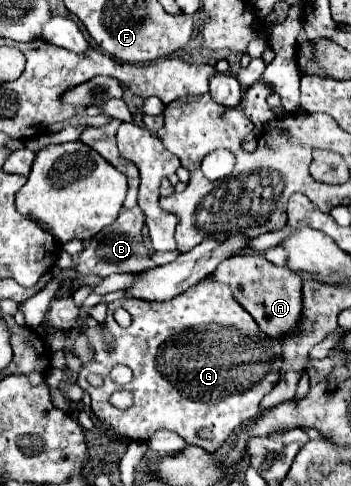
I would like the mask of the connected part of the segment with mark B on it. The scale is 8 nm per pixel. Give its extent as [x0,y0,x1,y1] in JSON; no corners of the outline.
[78,207,156,277]

